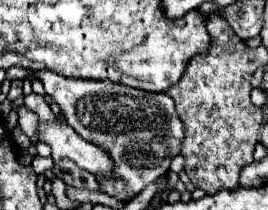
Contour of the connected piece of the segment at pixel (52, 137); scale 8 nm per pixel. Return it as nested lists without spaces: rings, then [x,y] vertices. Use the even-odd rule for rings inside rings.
[[[40,122],[40,140],[50,144],[54,165],[62,158],[70,158],[82,170],[88,170],[98,178],[112,176],[112,160],[108,160],[108,152],[88,144],[68,124]]]

